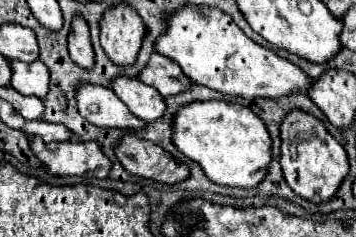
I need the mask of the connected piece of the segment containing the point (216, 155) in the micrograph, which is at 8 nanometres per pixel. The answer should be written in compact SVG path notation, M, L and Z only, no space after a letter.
M195 102L181 108L175 118L175 146L187 158L195 160L209 180L221 186L255 188L267 176L271 164L271 136L259 116L251 108L231 102Z

